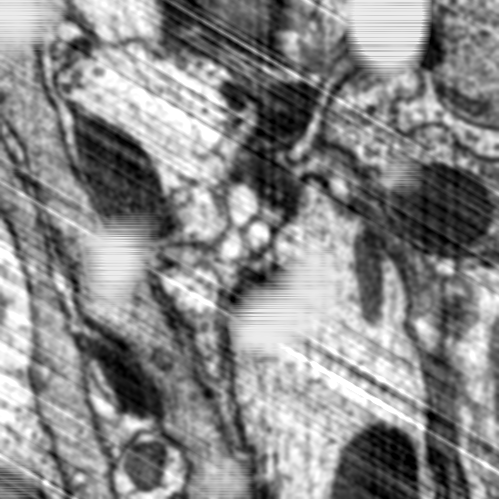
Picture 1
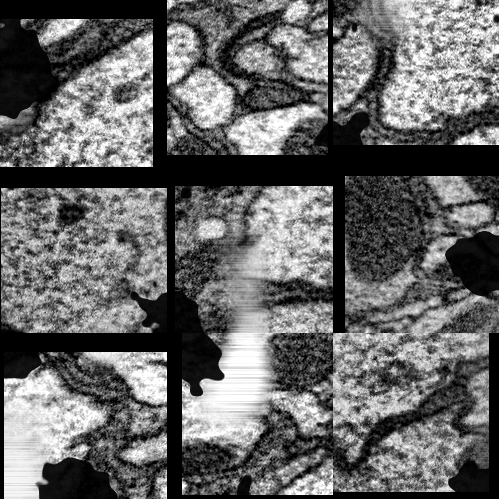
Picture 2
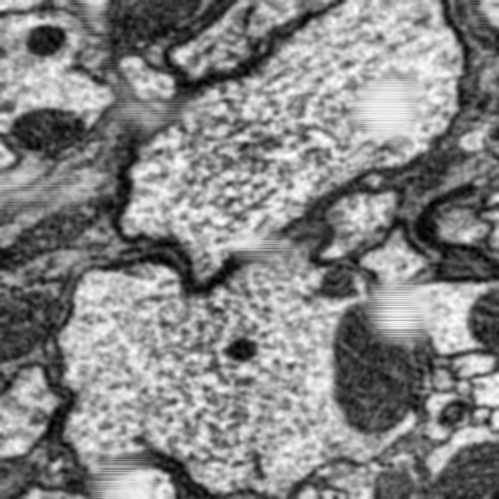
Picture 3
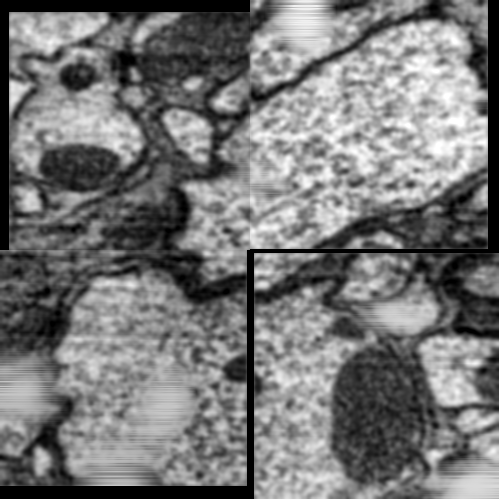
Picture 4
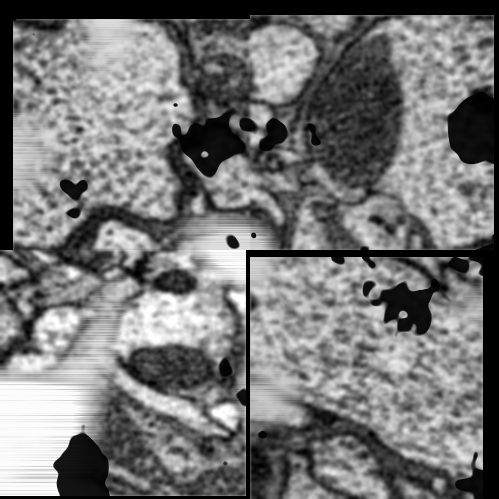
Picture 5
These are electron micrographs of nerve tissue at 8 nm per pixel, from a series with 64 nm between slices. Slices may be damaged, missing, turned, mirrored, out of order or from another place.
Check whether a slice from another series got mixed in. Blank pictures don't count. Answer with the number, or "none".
1

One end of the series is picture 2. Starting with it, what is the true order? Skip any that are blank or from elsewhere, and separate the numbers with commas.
2, 3, 4, 5

